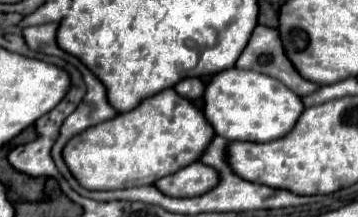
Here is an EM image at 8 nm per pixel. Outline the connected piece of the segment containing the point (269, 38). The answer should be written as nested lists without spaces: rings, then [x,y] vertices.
[[[257,25],[253,29],[249,43],[243,49],[241,57],[237,59],[235,67],[271,75],[271,77],[279,79],[283,85],[287,85],[291,91],[295,91],[295,95],[299,95],[299,97],[305,97],[311,91],[319,89],[319,85],[307,83],[295,71],[295,67],[289,63],[289,59],[285,57],[283,45],[279,41],[277,29],[269,29],[263,25]]]

